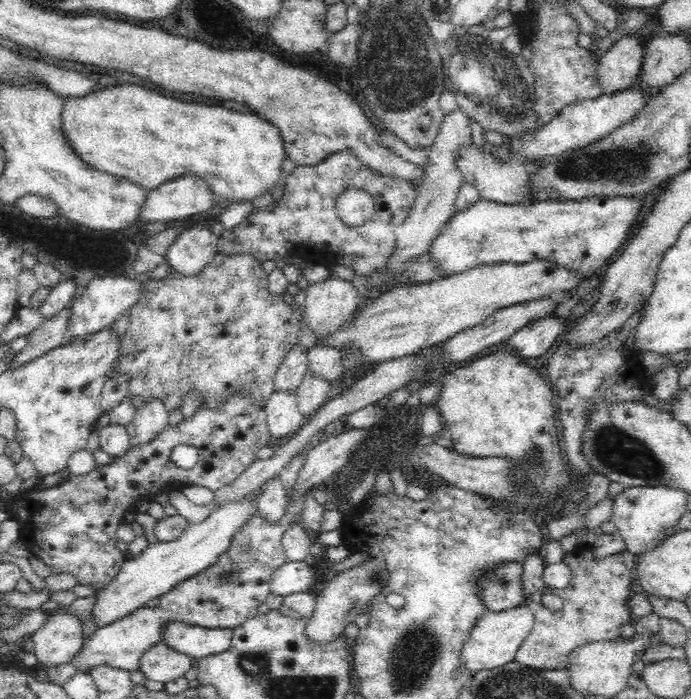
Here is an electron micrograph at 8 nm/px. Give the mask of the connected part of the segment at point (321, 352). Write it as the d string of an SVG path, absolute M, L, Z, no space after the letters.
M314 345L307 350L309 369L324 380L334 382L342 376L345 369L342 364L342 349L340 347L327 347Z

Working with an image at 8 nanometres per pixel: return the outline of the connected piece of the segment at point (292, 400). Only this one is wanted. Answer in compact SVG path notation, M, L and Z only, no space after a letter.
M274 390L264 409L272 437L294 435L306 421L298 408L295 392Z

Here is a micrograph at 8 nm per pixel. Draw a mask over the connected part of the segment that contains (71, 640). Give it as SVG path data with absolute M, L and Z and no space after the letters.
M54 612L48 622L31 635L34 656L37 659L35 668L48 671L63 664L70 664L83 647L82 624L76 616Z

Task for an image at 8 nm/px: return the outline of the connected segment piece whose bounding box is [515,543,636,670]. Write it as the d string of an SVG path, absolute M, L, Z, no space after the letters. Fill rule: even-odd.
M580 543L570 554L564 553L562 562L570 567L570 584L562 590L546 585L524 602L534 615L533 629L515 654L515 661L524 666L542 670L566 669L569 656L585 644L632 640L632 636L623 636L620 628L624 624L634 624L636 620L630 611L630 600L634 595L630 588L636 566L634 555L622 550L618 554L596 558L593 545ZM546 594L559 596L564 602L563 608L550 611L542 604L542 596Z

